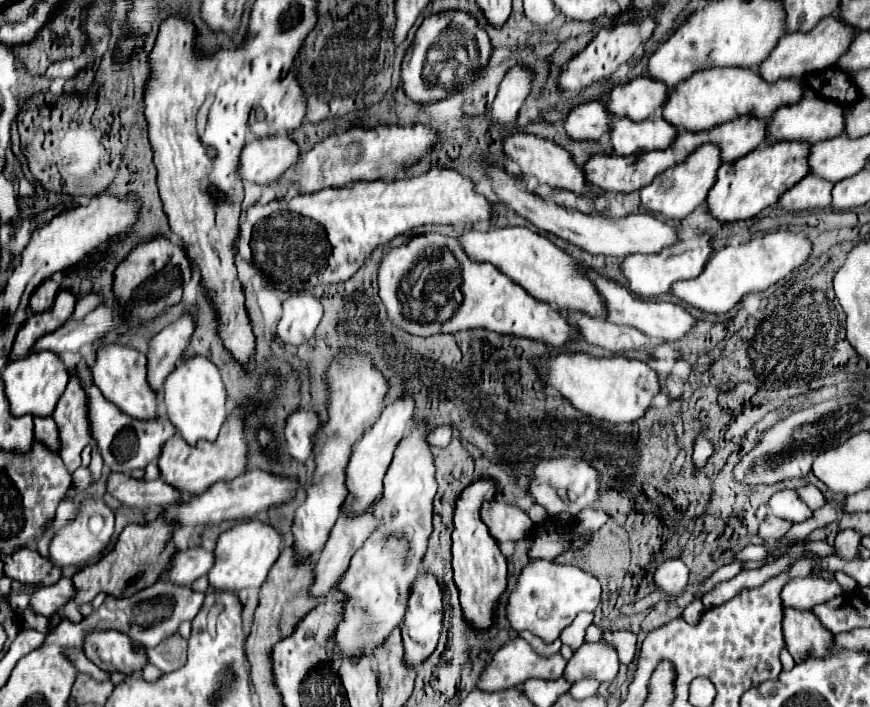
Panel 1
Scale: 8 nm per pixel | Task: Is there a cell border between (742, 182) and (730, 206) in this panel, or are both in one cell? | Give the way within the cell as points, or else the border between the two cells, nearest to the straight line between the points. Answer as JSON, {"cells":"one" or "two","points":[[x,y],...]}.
{"cells":"one","points":[[737,194]]}

